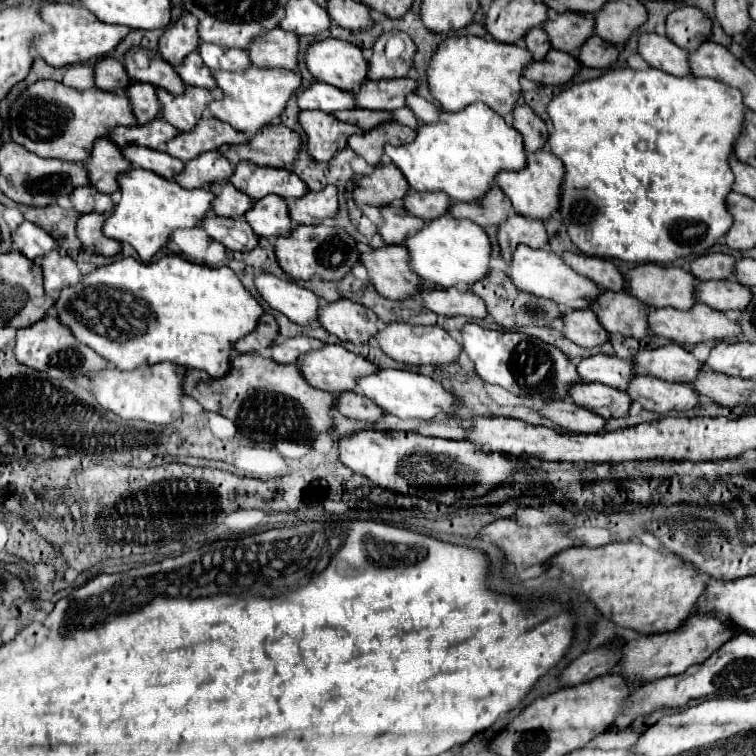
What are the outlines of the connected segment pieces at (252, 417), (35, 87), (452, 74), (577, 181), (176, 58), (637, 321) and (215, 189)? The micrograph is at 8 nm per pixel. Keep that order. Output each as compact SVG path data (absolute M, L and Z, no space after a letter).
M256 353L234 357L228 373L220 379L214 379L204 371L188 369L182 387L184 393L194 397L206 411L232 419L236 427L254 441L298 441L310 445L318 433L332 425L328 415L332 393L310 387L296 365L282 365Z
M36 81L24 87L10 105L10 137L14 143L26 147L40 157L62 161L84 161L92 143L108 133L108 127L134 125L130 103L124 93L110 93L102 89L76 91L58 81Z
M464 35L448 37L434 51L426 67L426 81L432 97L442 105L444 111L460 111L476 101L486 103L500 115L510 113L518 103L520 75L526 63L532 61L528 49L520 43L498 43L482 37Z
M628 67L610 69L602 77L582 83L572 83L568 89L554 95L548 103L548 117L552 123L548 145L550 151L564 163L566 169L560 187L558 215L566 225L572 243L584 255L612 257L628 263L672 263L676 259L686 259L690 255L706 253L716 243L716 239L722 237L732 225L732 215L726 211L724 201L734 183L734 175L728 167L728 155L732 151L732 139L740 135L740 115L744 115L744 103L740 91L736 91L734 87L728 87L726 83L710 77L694 77L694 75L672 77L670 73L654 67L644 71L634 71Z
M184 13L172 27L168 27L160 41L158 41L158 53L176 67L184 55L196 51L200 43L200 37L196 35L196 17L192 13Z
M602 291L588 307L600 319L600 325L608 333L620 333L626 337L642 339L648 335L648 307L626 291Z
M226 181L212 183L210 191L214 193L212 211L220 217L244 215L244 211L248 211L248 207L252 207L252 203L254 203L248 195L244 195L242 191L232 187L232 183L226 183Z

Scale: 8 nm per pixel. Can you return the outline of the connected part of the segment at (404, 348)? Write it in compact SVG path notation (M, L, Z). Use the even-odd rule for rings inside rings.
M388 323L380 327L374 335L378 347L392 359L410 363L410 365L444 365L456 361L460 355L460 343L450 337L442 327L428 327L428 325L408 325L408 323Z

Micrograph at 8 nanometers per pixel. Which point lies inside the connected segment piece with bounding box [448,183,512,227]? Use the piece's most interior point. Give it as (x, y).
(491, 209)

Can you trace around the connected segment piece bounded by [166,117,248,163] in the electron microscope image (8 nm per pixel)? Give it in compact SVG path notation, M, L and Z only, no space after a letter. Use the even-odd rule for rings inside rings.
M202 117L192 131L178 133L174 139L170 139L166 143L166 153L186 163L196 155L202 155L204 151L212 151L222 145L238 145L246 141L246 135L236 131L228 123L214 117Z

